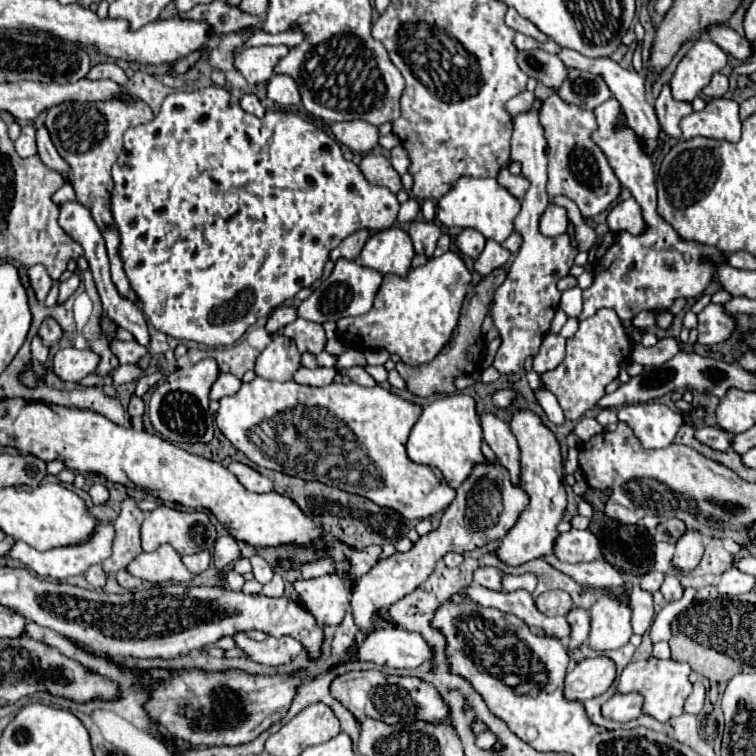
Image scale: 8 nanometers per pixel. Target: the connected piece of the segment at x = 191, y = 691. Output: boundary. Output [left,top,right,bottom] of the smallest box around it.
[146,669,306,745]

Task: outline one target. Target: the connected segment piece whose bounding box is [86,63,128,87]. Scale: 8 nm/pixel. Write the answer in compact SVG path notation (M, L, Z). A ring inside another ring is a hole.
M100 63L100 65L92 67L86 77L88 79L112 79L112 81L116 81L122 87L128 83L126 73L116 63Z

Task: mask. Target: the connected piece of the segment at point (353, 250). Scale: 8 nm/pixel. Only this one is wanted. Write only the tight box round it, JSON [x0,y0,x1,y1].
[330,229,370,261]

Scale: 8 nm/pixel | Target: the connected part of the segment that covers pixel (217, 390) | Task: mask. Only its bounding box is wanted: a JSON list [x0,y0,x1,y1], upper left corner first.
[210,373,242,401]

